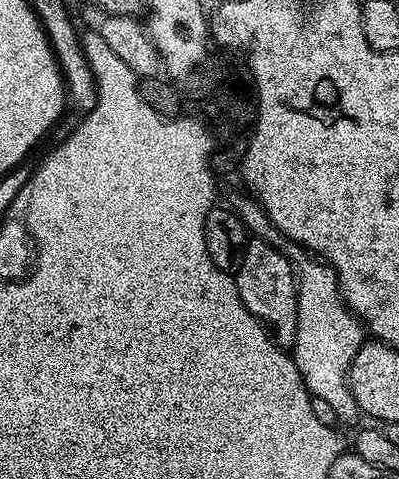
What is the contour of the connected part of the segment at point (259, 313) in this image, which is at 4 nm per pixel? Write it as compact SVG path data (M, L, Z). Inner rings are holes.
M250 239L245 246L243 262L237 267L235 279L243 306L247 306L250 314L265 328L270 340L283 349L292 349L299 326L299 310L295 269L288 258L267 242Z

